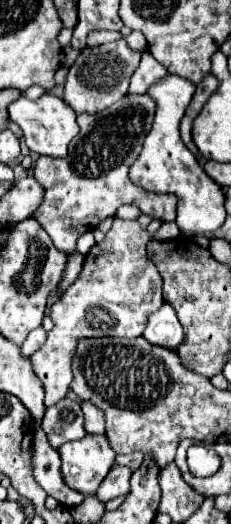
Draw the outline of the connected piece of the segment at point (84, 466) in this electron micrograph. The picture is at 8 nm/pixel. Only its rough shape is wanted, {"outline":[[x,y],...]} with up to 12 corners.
{"outline":[[107,438],[63,444],[65,484],[97,492],[115,462]]}

